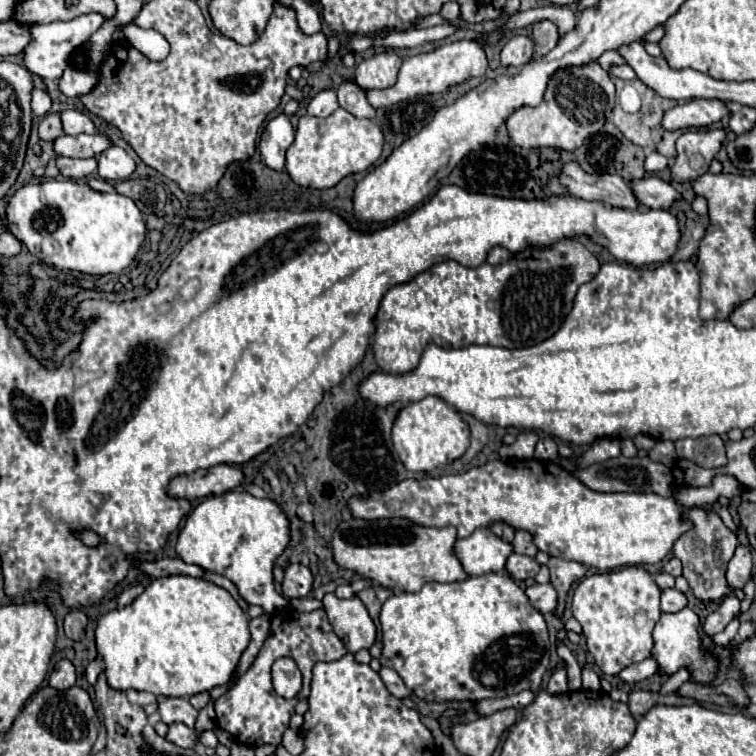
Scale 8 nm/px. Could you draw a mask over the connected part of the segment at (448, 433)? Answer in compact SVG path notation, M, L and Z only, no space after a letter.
M430 395L400 409L392 427L392 443L406 469L432 471L460 459L466 453L470 445L470 429L456 409L452 409L444 399Z

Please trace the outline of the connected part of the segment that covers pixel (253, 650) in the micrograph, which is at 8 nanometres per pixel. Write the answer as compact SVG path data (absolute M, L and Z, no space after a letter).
M266 613L260 615L258 619L252 619L252 621L250 621L252 641L250 641L248 649L244 651L244 655L242 655L242 659L240 659L240 665L238 665L238 669L236 669L236 677L240 677L240 675L252 665L252 661L254 661L254 657L258 655L264 639L268 637L268 627L270 627L270 617L268 617Z

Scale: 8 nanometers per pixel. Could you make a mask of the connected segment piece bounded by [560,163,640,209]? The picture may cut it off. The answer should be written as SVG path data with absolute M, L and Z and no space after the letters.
M566 163L560 181L568 187L570 195L586 201L600 201L620 209L640 207L638 199L634 199L634 191L630 191L630 183L620 175L590 175L584 173L578 163Z

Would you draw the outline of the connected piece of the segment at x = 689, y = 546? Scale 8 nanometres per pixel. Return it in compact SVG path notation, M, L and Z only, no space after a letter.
M692 509L690 519L694 523L694 529L690 529L686 535L680 537L680 541L674 547L674 555L682 561L684 565L684 579L688 581L690 589L694 591L694 595L702 601L718 601L724 595L736 593L728 583L726 583L726 567L728 561L734 557L734 551L738 547L738 539L736 535L722 523L722 519L718 515L708 515L702 509Z

